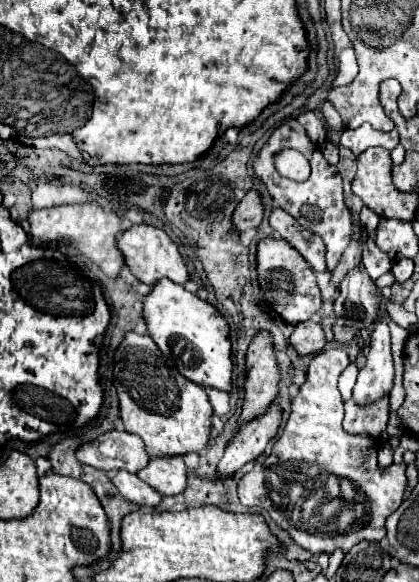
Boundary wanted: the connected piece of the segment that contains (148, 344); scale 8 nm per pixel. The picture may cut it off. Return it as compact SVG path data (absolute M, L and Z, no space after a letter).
M129 331L115 351L113 371L125 431L143 439L149 457L199 453L207 445L213 409L205 391L197 383L189 383L175 367L167 365L167 359L149 335Z

